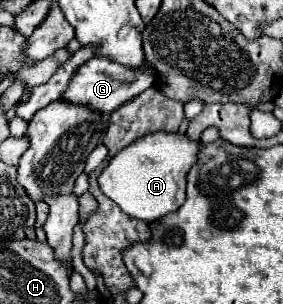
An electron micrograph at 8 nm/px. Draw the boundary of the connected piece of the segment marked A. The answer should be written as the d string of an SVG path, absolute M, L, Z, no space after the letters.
M158 131L154 135L146 135L140 141L128 145L124 151L120 151L102 171L98 183L104 195L118 203L118 207L126 215L152 223L176 211L184 203L186 173L196 163L198 149L200 147L196 141L190 141L186 135L180 133Z

